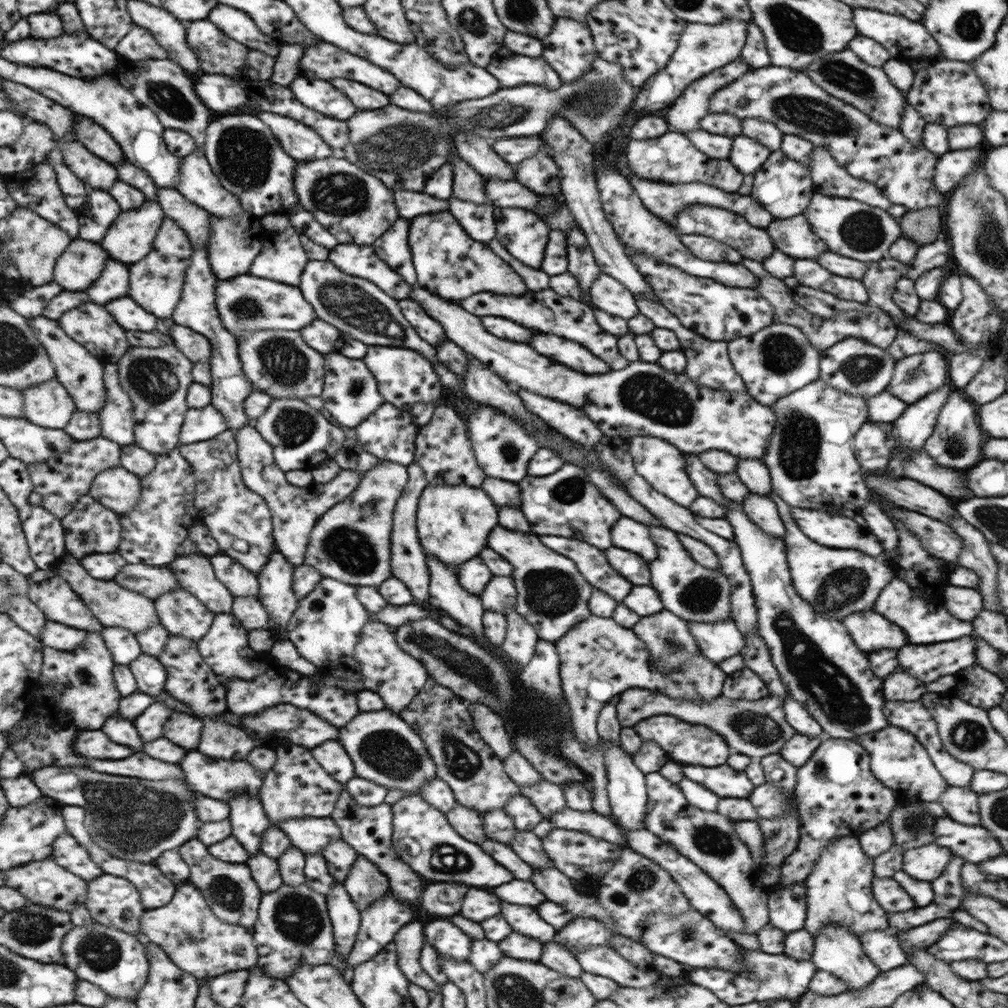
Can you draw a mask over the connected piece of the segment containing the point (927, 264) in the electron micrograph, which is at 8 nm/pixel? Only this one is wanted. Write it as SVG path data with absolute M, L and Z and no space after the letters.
M941 237L931 244L919 246L914 262L908 267L906 277L915 280L930 269L944 266L950 254L948 238Z

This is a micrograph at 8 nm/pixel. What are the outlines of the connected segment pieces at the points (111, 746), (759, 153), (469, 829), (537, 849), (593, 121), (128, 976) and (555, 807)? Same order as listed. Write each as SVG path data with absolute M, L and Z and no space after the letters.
M90 730L90 732L78 732L74 748L80 756L100 760L122 760L128 758L128 754L135 754L134 750L126 748L126 745L118 744L110 740L102 730Z
M740 135L732 139L728 159L743 175L756 173L770 156L769 148L748 136Z
M459 803L445 813L452 828L460 835L475 843L488 839L483 827L483 818L477 810L461 806Z
M516 828L514 838L508 844L514 852L531 867L554 867L542 848L541 838L532 831L521 831Z
M598 56L593 62L590 72L570 84L561 83L556 90L537 84L525 84L514 88L500 86L499 90L490 96L453 104L447 108L445 113L414 112L390 104L376 110L358 109L345 120L350 140L343 150L346 160L358 165L362 171L378 178L388 189L423 192L424 186L432 174L438 171L438 168L442 167L443 164L449 162L451 148L455 147L454 132L471 132L471 134L482 136L490 142L502 136L516 139L517 137L539 135L547 127L549 118L553 117L553 114L557 114L574 122L575 127L584 138L587 138L591 143L598 144L604 138L618 136L619 131L612 126L619 126L620 122L623 121L639 92L640 88L632 86L629 80L623 78L623 68L619 64L608 62Z
M96 921L73 927L62 940L63 964L73 969L78 979L99 986L109 996L127 998L135 1002L138 991L146 984L149 973L145 946L136 942L132 934L120 932Z
M544 779L540 784L521 788L521 795L530 799L546 820L549 820L551 814L568 807L563 788Z

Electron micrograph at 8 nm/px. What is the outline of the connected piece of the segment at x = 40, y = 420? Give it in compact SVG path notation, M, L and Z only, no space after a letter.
M56 378L26 387L21 390L21 395L24 397L21 417L38 426L63 429L68 426L69 420L78 411L73 397L69 395L68 390Z

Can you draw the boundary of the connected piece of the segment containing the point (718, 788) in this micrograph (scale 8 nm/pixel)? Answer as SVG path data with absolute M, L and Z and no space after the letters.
M684 764L684 776L693 782L702 784L716 792L720 798L746 798L754 791L752 782L744 771L736 771L728 764L717 767L702 767L694 764Z

